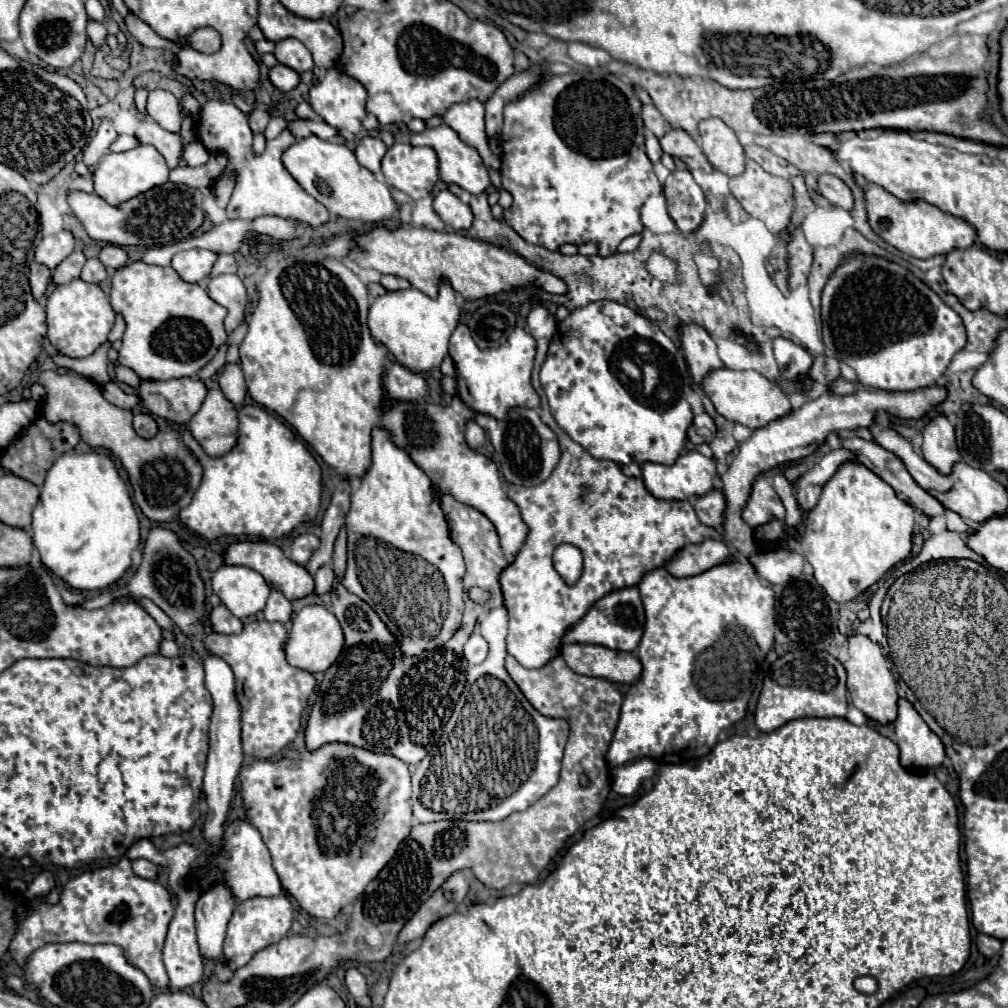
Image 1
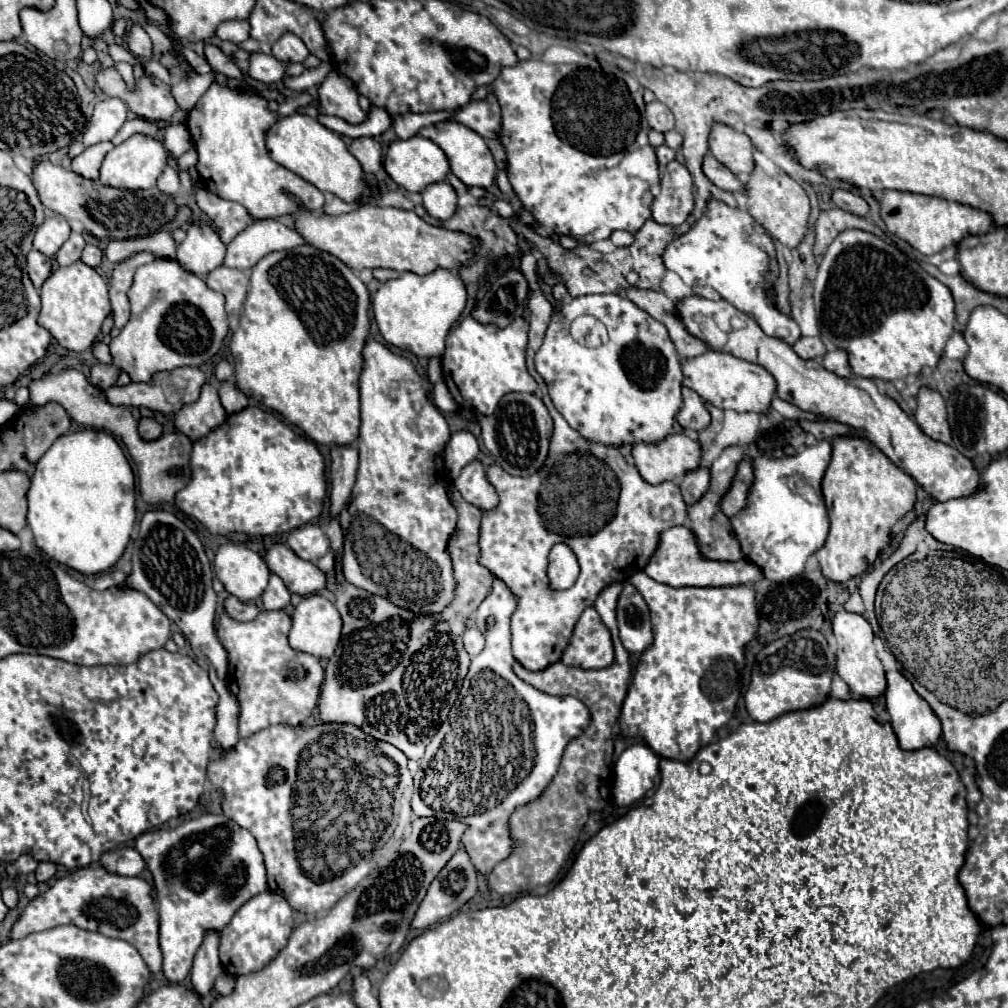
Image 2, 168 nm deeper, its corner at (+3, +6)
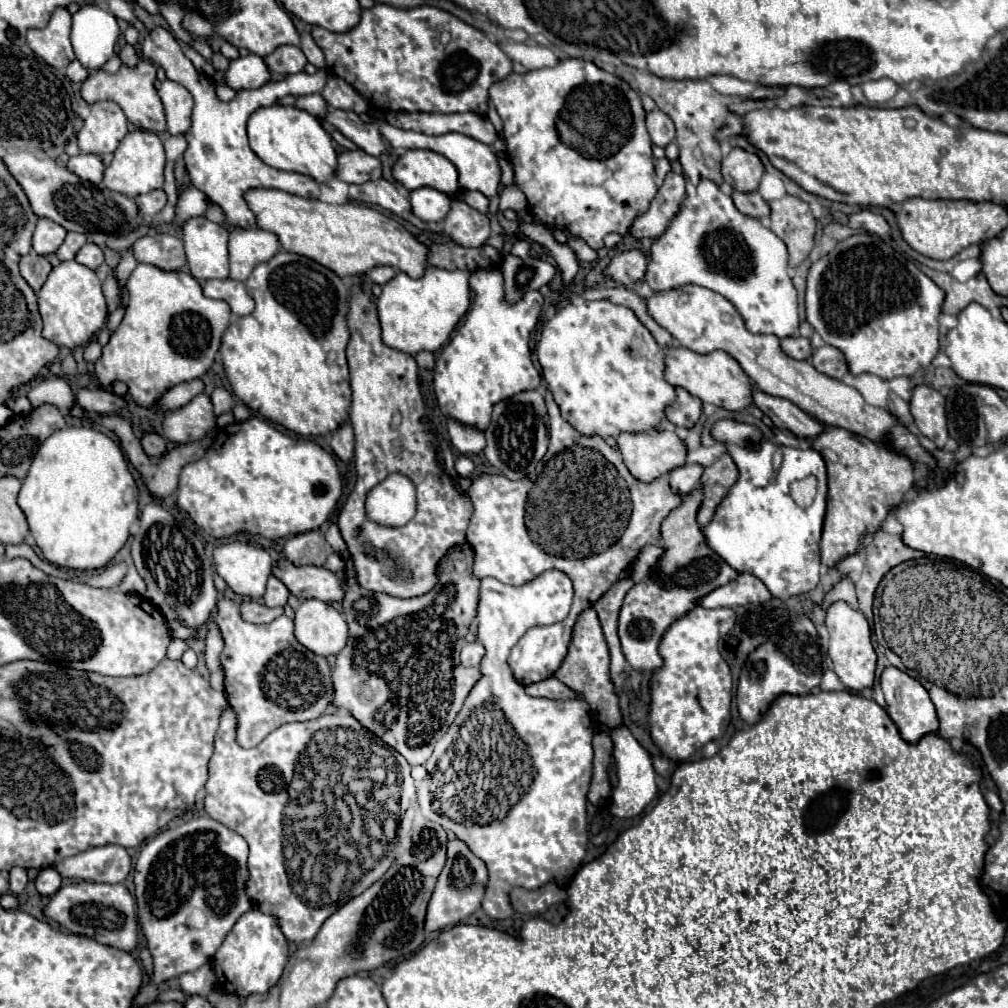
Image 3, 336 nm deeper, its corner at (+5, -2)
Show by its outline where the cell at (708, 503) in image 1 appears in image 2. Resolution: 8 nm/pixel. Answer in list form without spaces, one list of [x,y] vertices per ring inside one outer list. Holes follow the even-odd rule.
[[[699,467],[693,473],[687,473],[681,481],[681,493],[683,493],[685,503],[689,507],[695,505],[707,493],[709,483],[711,483],[711,477],[709,477],[709,469],[705,469],[705,467]]]

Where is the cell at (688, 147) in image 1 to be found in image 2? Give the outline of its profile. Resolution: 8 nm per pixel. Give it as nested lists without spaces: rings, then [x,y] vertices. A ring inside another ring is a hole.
[[[707,153],[705,159],[703,159],[703,173],[719,189],[725,189],[725,191],[743,191],[743,185],[739,183],[739,179],[725,165],[721,165],[711,153]]]

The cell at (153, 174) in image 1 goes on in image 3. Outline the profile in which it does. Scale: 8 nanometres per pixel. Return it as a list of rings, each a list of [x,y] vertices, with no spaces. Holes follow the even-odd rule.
[[[137,129],[127,133],[125,139],[119,143],[111,165],[105,169],[103,183],[111,191],[123,193],[127,197],[137,197],[163,187],[163,167],[165,167],[165,151],[161,139],[151,131]]]

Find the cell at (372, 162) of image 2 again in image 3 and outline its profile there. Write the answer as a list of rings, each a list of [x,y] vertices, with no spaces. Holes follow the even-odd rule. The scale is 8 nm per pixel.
[[[343,151],[337,161],[335,177],[345,183],[365,183],[369,179],[381,179],[381,161],[365,151]]]

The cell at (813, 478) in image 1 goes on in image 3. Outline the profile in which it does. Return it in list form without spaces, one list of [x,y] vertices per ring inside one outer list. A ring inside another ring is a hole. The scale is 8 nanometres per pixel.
[[[721,419],[711,427],[711,437],[725,445],[739,469],[739,479],[717,505],[713,519],[703,527],[707,547],[723,557],[737,573],[749,573],[761,579],[777,599],[813,591],[819,583],[821,567],[819,541],[827,499],[825,461],[813,449],[783,447],[781,473],[773,477],[771,459],[775,443],[771,443],[759,427]],[[809,475],[817,477],[817,501],[813,501],[811,507],[801,509],[789,497],[789,483]]]

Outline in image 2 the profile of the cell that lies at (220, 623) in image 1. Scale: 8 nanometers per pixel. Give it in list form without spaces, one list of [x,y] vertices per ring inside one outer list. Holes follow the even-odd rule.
[[[229,595],[229,597],[225,599],[223,609],[225,609],[225,613],[227,613],[231,619],[235,619],[235,621],[251,621],[251,619],[255,619],[255,615],[259,613],[259,609],[257,609],[255,605],[251,605],[251,603],[241,603],[241,601],[235,599],[233,595]]]

